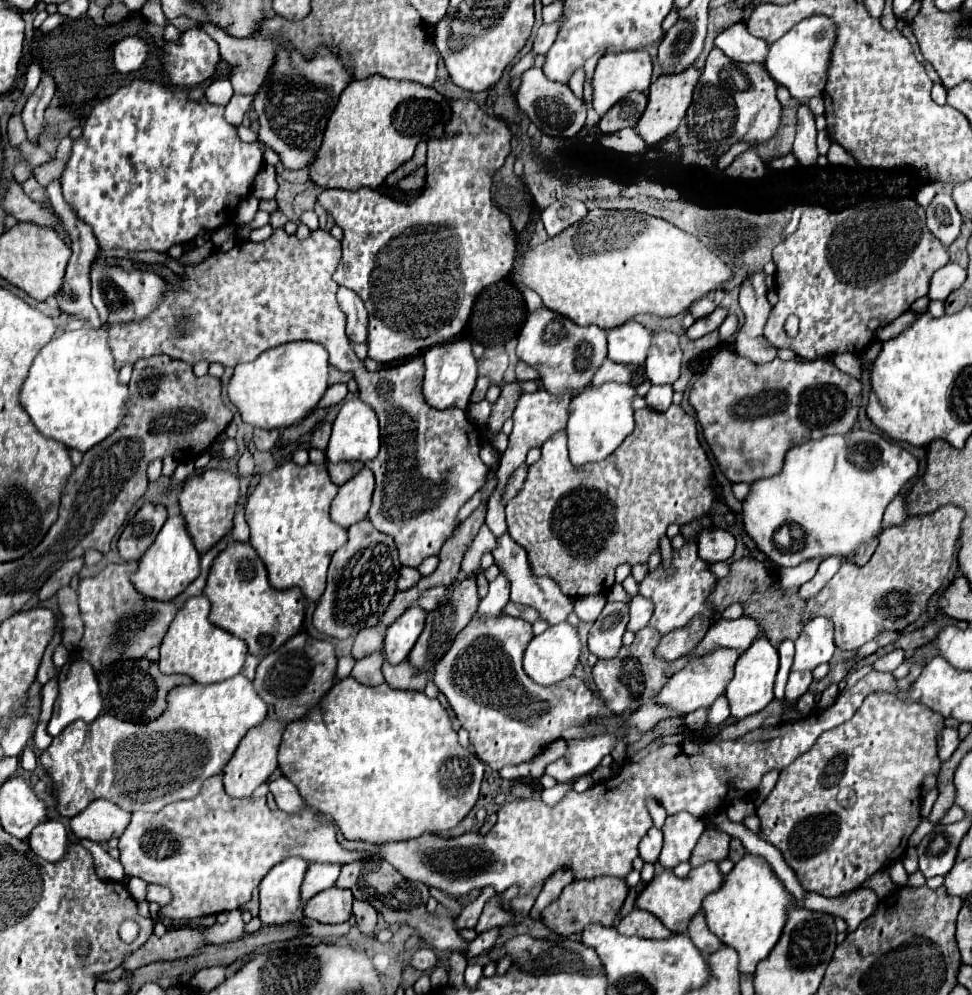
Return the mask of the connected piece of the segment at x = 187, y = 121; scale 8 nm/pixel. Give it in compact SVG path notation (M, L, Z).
M134 79L134 81L126 83L124 87L120 87L114 95L102 99L92 109L92 113L88 115L88 119L82 127L82 135L78 139L74 139L74 143L72 143L70 157L68 157L68 161L64 165L64 171L62 171L62 177L60 177L62 195L68 201L68 205L72 205L76 217L80 217L84 223L88 223L94 229L94 237L96 237L102 251L122 249L122 251L128 251L128 253L142 253L142 251L166 253L174 245L190 243L200 233L214 233L216 229L220 229L220 227L224 227L232 221L232 215L234 215L236 207L240 205L240 201L244 201L252 193L254 179L262 169L264 149L266 149L266 145L262 141L244 143L238 137L236 127L230 125L224 119L224 107L222 105L212 105L208 101L202 101L202 103L192 101L192 99L188 99L188 93L184 89L176 89L172 85L164 85L164 83L158 83L158 81Z

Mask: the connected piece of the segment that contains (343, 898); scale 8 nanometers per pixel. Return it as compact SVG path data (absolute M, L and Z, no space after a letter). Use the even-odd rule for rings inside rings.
M330 887L328 891L320 891L306 905L306 917L318 923L344 923L352 915L352 891Z

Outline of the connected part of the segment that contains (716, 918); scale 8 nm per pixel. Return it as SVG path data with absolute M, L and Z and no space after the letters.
M746 853L724 877L724 885L716 893L710 893L702 903L710 931L724 945L738 951L740 973L744 975L752 975L756 965L770 955L780 939L780 933L784 931L788 911L792 907L798 907L798 899L784 887L772 865L764 857L750 853Z

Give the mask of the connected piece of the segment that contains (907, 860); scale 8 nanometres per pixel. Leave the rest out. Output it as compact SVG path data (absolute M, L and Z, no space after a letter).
M908 847L908 849L906 849L906 855L902 857L902 863L904 863L906 873L918 871L918 853L916 853L914 847Z

